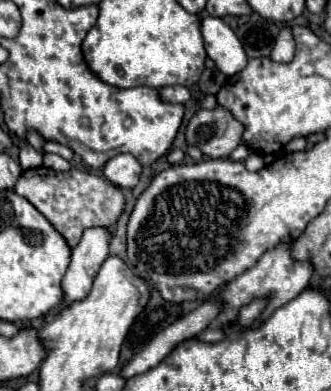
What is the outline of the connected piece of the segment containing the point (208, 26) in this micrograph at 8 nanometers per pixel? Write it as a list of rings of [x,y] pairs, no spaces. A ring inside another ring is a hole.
[[[203,17],[201,35],[205,41],[205,51],[225,77],[233,77],[247,65],[247,55],[241,49],[241,41],[231,31],[227,23],[219,17]]]

